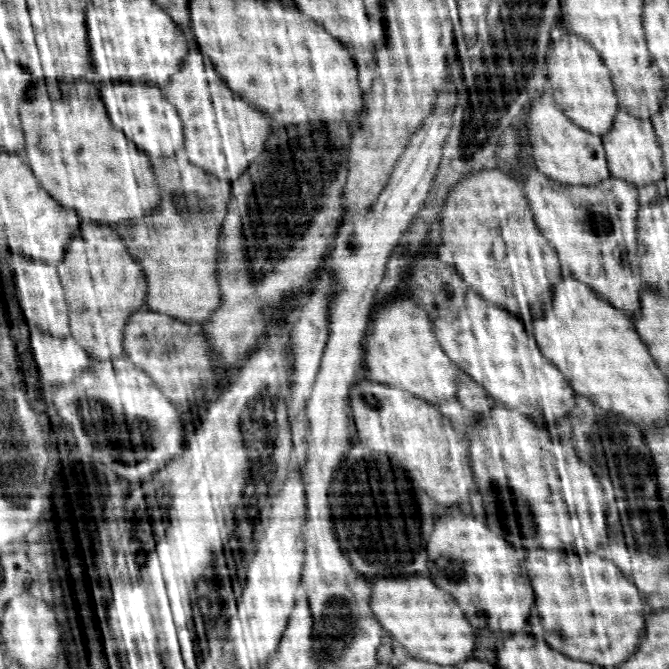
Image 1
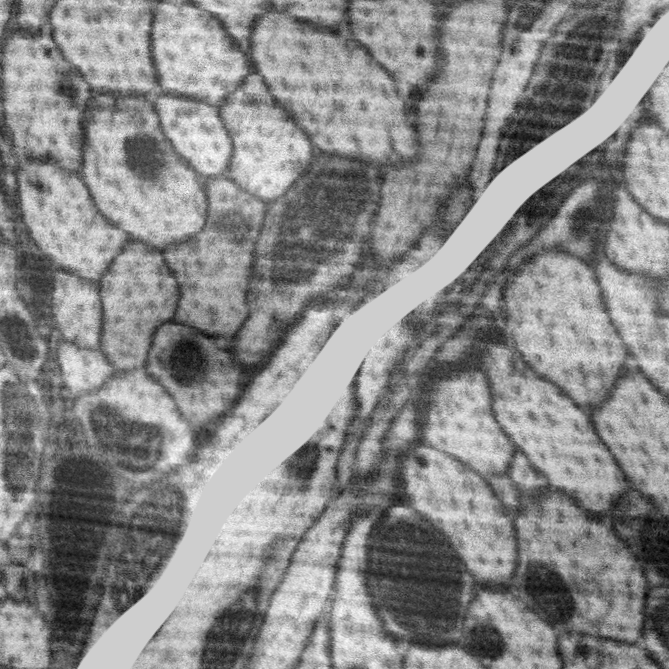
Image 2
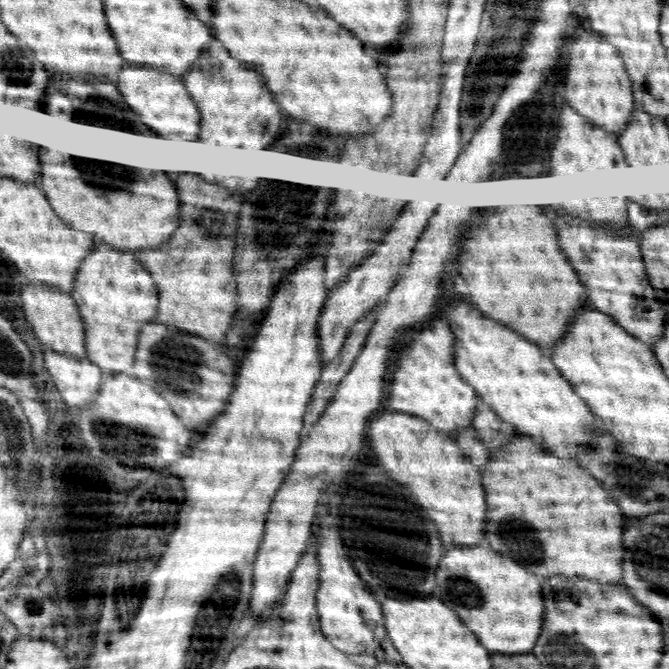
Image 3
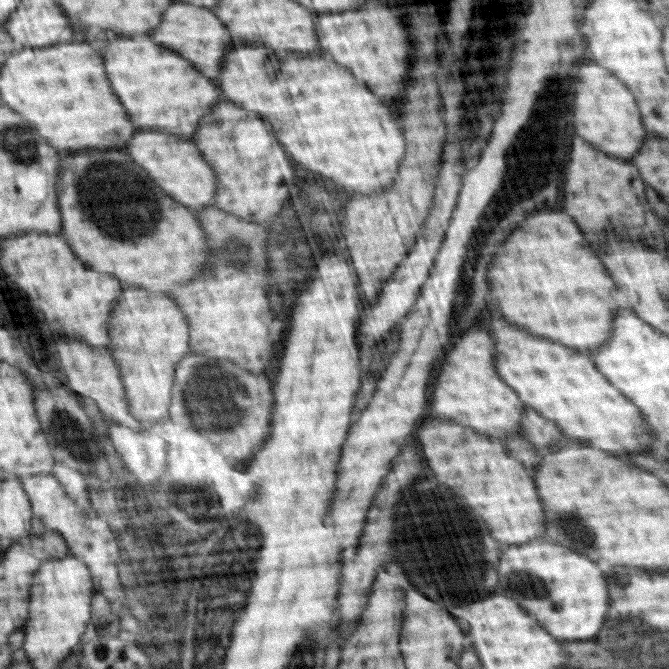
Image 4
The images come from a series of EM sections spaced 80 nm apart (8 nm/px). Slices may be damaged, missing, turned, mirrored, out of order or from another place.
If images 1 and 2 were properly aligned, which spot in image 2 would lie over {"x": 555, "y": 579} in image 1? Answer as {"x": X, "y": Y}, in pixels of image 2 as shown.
{"x": 580, "y": 658}

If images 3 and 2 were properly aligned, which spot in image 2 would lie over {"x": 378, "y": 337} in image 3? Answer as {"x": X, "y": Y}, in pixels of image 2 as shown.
{"x": 426, "y": 378}

